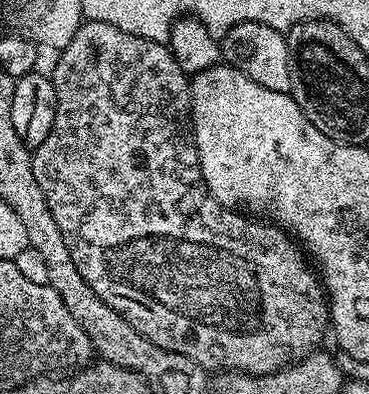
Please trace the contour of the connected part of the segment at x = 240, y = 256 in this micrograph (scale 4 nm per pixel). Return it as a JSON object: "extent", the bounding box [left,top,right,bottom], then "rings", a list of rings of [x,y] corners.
{"extent":[31,20,329,376],"rings":[[[87,20],[80,26],[77,36],[73,36],[73,40],[69,40],[67,47],[64,50],[58,51],[57,58],[59,58],[59,63],[55,66],[55,74],[52,73],[50,75],[51,82],[55,86],[55,119],[53,120],[53,128],[49,132],[49,136],[45,136],[43,143],[34,147],[31,163],[33,164],[33,176],[37,176],[37,184],[41,184],[41,192],[45,192],[45,200],[49,204],[49,212],[53,212],[53,220],[57,220],[57,228],[61,228],[65,244],[69,248],[69,256],[73,256],[73,264],[77,264],[77,272],[81,272],[85,284],[89,284],[89,288],[93,288],[93,292],[97,292],[99,299],[105,304],[109,304],[109,308],[113,308],[122,318],[129,320],[129,324],[133,324],[133,328],[137,328],[137,332],[141,332],[141,336],[145,336],[153,344],[157,344],[169,352],[177,352],[181,356],[193,360],[198,366],[203,367],[208,372],[219,370],[218,372],[238,372],[241,374],[254,374],[256,376],[260,374],[274,374],[275,371],[284,369],[288,364],[302,359],[308,352],[314,351],[318,347],[315,345],[322,340],[323,333],[326,330],[328,333],[329,330],[329,299],[324,291],[320,275],[313,269],[312,263],[305,257],[304,251],[297,245],[296,239],[288,234],[287,231],[280,230],[278,226],[268,224],[266,221],[256,220],[246,213],[237,210],[227,210],[221,204],[217,204],[217,200],[209,192],[209,188],[201,176],[201,164],[199,163],[199,153],[195,143],[195,131],[191,125],[191,84],[189,76],[179,67],[179,62],[172,56],[170,45],[154,42],[153,40],[145,40],[141,36],[133,36],[129,32],[121,32],[121,28],[113,28],[113,24]]]}

